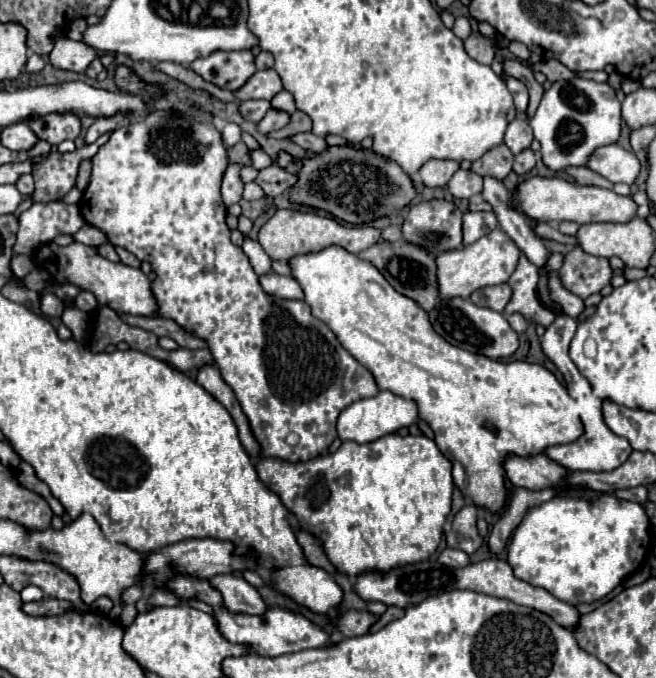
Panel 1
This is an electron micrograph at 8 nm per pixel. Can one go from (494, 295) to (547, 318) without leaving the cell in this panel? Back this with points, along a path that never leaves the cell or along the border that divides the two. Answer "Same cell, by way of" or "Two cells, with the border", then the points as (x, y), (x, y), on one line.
Two cells, with the border (503, 313), (506, 304), (508, 304), (512, 297), (512, 289), (510, 288), (510, 285), (508, 283)

